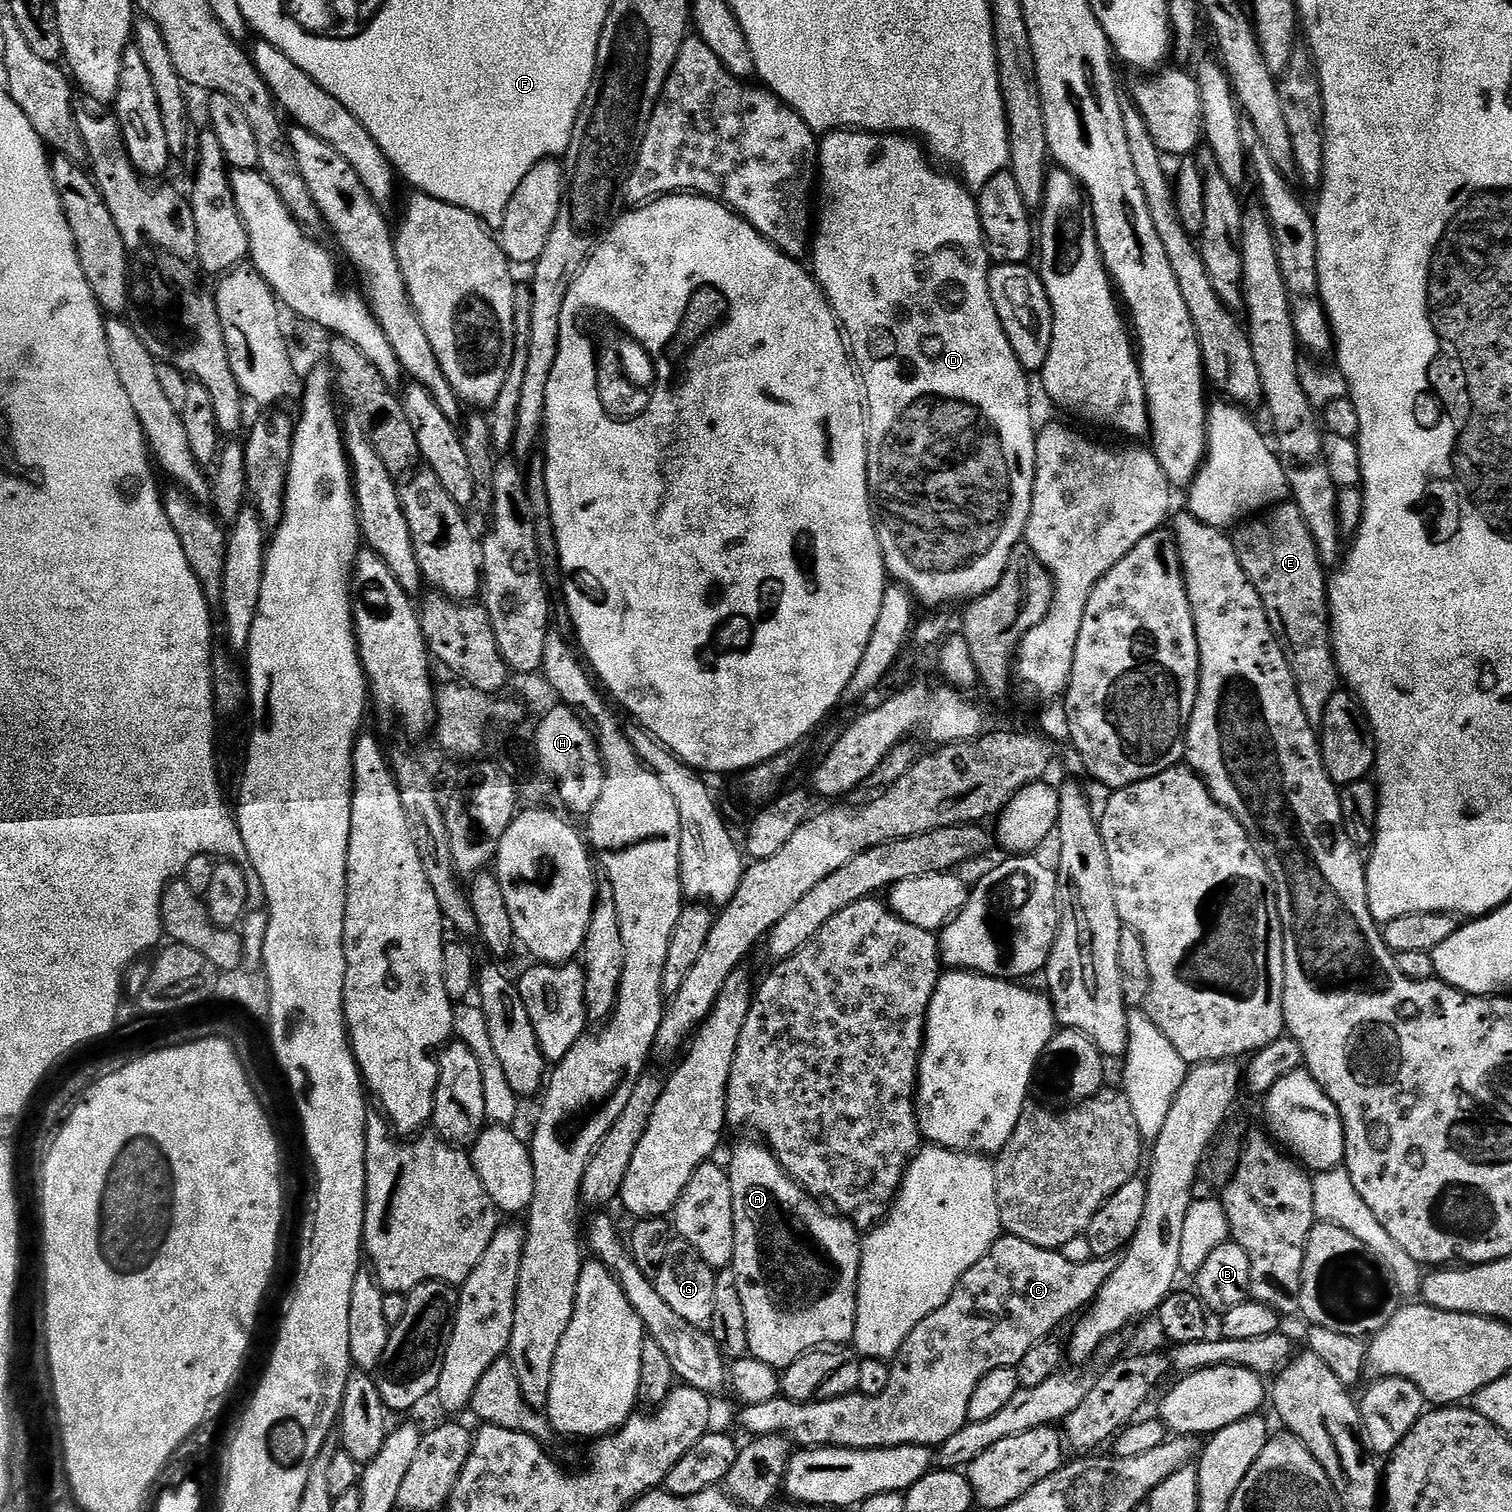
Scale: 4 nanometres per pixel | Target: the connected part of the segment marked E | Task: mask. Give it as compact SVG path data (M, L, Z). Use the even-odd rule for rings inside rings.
M1294 502L1275 505L1263 514L1241 523L1234 532L1236 553L1246 570L1249 580L1255 584L1262 598L1262 606L1266 610L1266 618L1270 622L1276 640L1282 646L1286 658L1290 662L1290 670L1296 679L1298 698L1302 702L1302 710L1306 710L1306 718L1314 726L1320 725L1324 717L1326 705L1330 698L1341 687L1340 671L1336 669L1336 656L1332 652L1332 626L1328 610L1328 580L1326 565L1320 560L1314 538Z

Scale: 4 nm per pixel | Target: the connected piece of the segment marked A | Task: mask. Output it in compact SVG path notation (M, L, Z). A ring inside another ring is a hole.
M740 1144L732 1152L732 1161L726 1164L730 1178L730 1190L734 1198L734 1258L730 1271L736 1276L738 1290L742 1298L742 1308L746 1310L746 1330L748 1331L748 1350L753 1360L761 1360L771 1368L789 1368L799 1356L807 1352L823 1349L825 1346L848 1346L854 1338L856 1325L856 1284L860 1281L861 1233L855 1224L831 1211L823 1212L813 1197L809 1196L795 1180L791 1180L784 1167L776 1160L771 1147L760 1144Z

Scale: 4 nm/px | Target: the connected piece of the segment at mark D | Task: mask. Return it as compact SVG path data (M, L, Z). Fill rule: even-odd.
M837 130L823 133L819 145L819 212L814 239L810 244L810 268L817 284L824 289L824 295L831 302L832 309L836 311L836 319L842 325L850 345L850 355L866 389L868 486L878 521L876 533L880 535L884 569L895 583L906 585L921 605L929 604L932 607L929 609L948 606L944 604L952 604L955 600L971 602L998 586L1008 565L1013 563L1012 551L1024 540L1034 498L1038 435L1037 425L1032 425L1032 400L1028 397L1029 373L1025 372L1010 346L1010 338L1006 336L990 294L990 257L980 221L980 206L977 197L957 177L956 181L954 177L943 176L938 169L932 168L933 161L923 143L911 135Z

